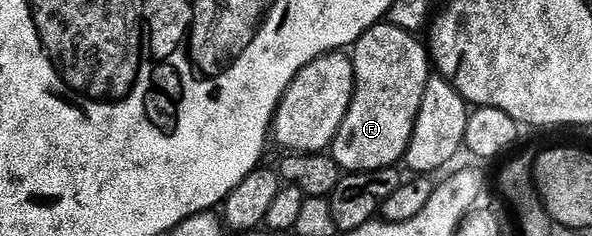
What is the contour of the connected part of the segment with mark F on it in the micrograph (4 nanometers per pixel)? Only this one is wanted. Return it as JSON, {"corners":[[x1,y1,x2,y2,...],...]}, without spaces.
{"corners":[[379,23,354,42,354,94,344,115,344,123,340,123,328,150,342,171,380,171,397,166,405,158,420,103,432,76,432,58,427,46,423,42,421,45,418,39,405,29]]}

